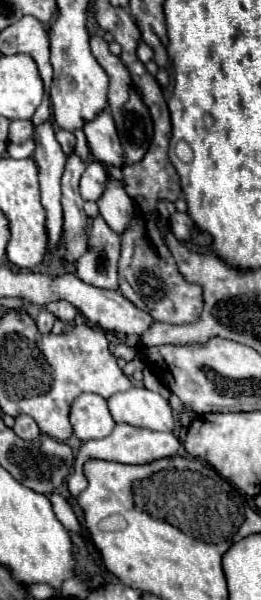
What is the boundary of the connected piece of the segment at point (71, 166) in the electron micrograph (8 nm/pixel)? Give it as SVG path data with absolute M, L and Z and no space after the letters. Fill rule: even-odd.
M76 151L68 157L66 171L62 175L62 207L64 207L64 259L74 263L82 251L86 251L86 231L90 229L90 219L86 217L82 205L82 197L78 195L78 179L86 163L76 155Z

